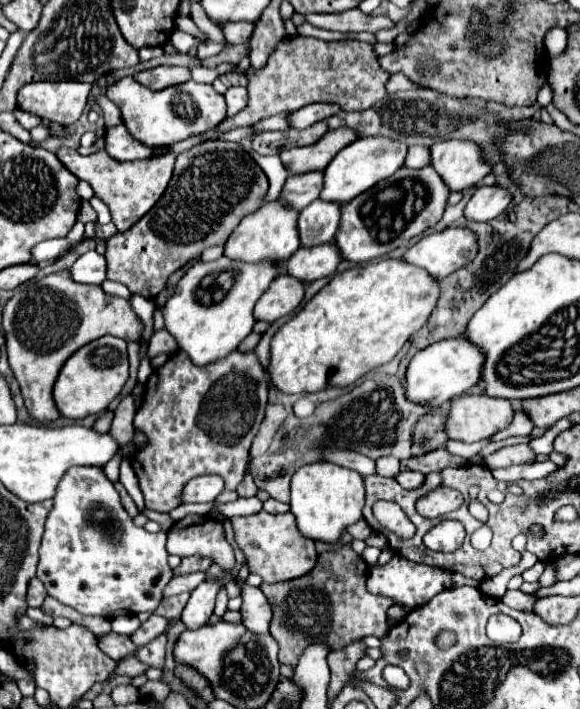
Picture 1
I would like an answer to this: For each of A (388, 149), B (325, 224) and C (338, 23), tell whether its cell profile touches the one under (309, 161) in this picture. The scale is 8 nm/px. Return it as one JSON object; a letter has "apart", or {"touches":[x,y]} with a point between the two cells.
{"A":{"touches":[339,151]},"B":"apart","C":"apart"}

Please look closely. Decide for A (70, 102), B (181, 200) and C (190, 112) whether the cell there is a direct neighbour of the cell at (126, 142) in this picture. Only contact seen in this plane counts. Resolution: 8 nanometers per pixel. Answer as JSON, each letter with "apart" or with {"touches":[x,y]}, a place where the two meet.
{"A":"apart","B":"apart","C":{"touches":[138,139]}}

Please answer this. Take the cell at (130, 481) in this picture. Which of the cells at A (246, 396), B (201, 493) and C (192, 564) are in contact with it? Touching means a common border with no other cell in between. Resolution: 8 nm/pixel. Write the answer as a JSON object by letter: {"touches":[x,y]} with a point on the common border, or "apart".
{"A":{"touches":[139,482]},"B":"apart","C":"apart"}

